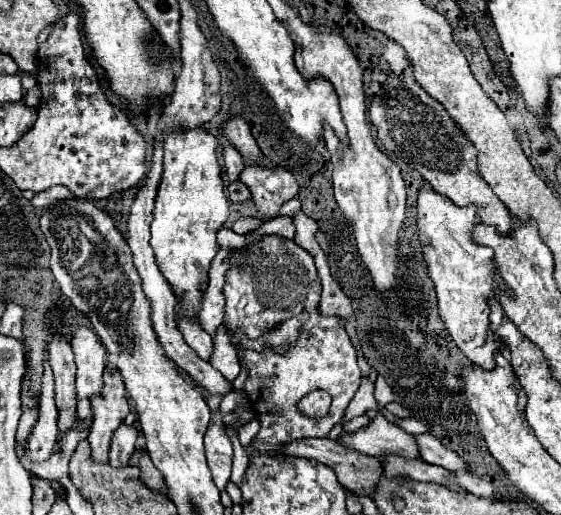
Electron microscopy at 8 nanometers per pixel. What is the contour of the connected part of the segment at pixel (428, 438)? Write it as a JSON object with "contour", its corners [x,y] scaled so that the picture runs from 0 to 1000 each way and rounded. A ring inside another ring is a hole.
{"contour":[[[749,843],[742,847],[745,862],[749,862],[749,885],[756,897],[763,901],[781,901],[795,913],[834,913],[834,901],[802,870],[788,866],[788,858],[781,850],[774,850],[770,843]]]}

